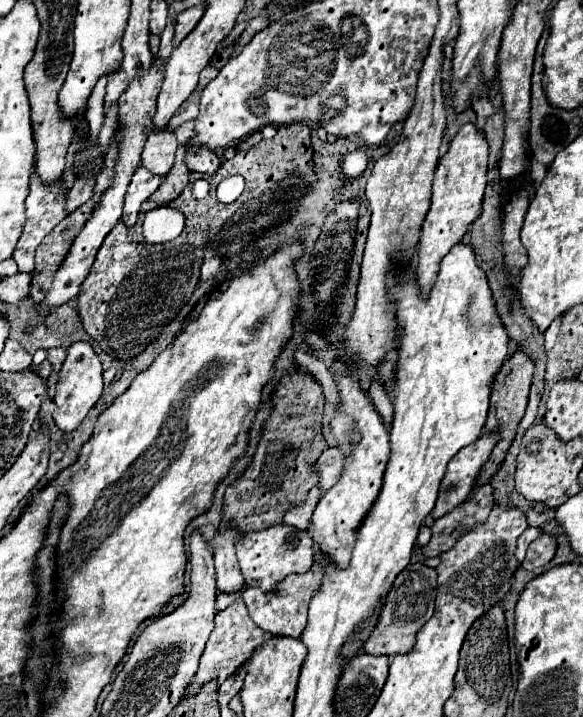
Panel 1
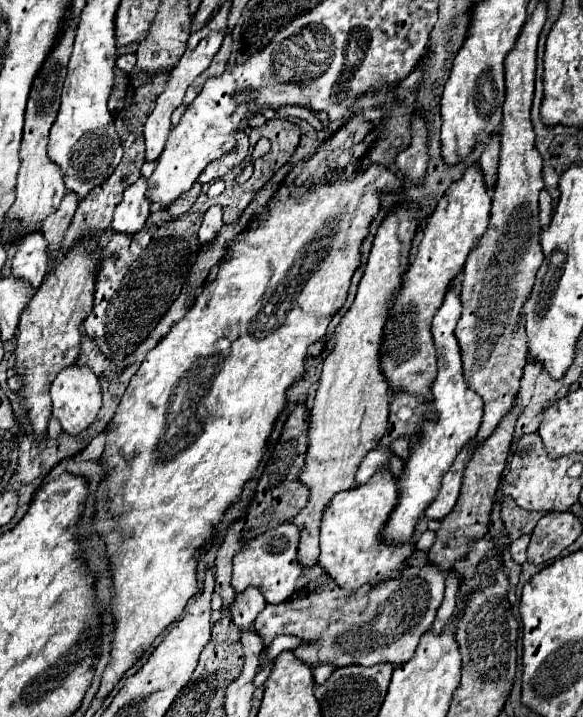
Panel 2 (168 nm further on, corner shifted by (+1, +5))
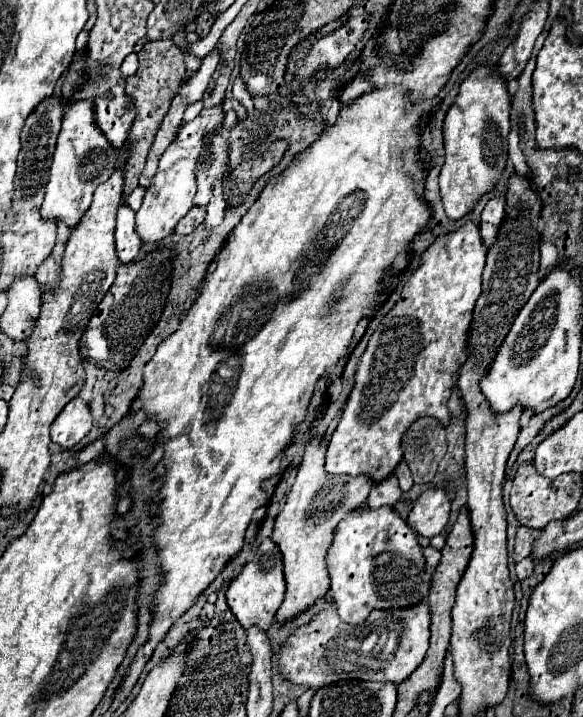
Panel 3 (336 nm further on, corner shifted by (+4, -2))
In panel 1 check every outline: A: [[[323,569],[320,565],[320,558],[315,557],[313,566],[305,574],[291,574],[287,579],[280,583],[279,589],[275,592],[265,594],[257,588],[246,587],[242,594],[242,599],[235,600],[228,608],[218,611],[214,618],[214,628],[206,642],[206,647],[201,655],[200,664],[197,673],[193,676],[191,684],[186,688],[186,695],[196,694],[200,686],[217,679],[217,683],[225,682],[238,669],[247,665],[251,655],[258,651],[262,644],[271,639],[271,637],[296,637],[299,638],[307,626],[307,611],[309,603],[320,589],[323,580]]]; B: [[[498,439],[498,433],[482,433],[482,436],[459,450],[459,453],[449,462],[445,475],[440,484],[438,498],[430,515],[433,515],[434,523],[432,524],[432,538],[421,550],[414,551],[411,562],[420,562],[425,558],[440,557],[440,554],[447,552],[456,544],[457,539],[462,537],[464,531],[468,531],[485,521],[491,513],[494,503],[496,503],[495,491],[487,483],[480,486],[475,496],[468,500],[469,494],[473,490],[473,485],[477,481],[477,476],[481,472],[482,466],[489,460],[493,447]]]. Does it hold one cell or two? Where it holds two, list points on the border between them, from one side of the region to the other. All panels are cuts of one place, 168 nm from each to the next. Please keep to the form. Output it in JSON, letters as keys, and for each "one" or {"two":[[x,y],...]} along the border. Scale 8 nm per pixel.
{"A":{"two":[[242,598],[248,615],[272,636]]},"B":{"two":[[468,500],[462,501],[446,514],[434,520]]}}

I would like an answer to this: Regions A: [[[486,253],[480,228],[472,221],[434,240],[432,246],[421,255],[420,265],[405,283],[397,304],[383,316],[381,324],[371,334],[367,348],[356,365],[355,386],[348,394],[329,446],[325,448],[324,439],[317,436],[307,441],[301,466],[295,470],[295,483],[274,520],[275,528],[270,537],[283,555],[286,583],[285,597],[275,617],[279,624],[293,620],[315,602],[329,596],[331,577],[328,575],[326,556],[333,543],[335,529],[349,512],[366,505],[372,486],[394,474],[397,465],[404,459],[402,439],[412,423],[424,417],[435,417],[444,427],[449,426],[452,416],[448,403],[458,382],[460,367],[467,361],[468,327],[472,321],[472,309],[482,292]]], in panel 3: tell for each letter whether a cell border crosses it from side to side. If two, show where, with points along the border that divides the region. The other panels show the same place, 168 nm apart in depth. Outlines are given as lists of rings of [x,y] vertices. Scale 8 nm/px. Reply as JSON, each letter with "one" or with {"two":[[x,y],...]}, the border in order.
{"A":{"two":[[326,448],[323,469],[327,473],[364,474],[374,484]]}}

